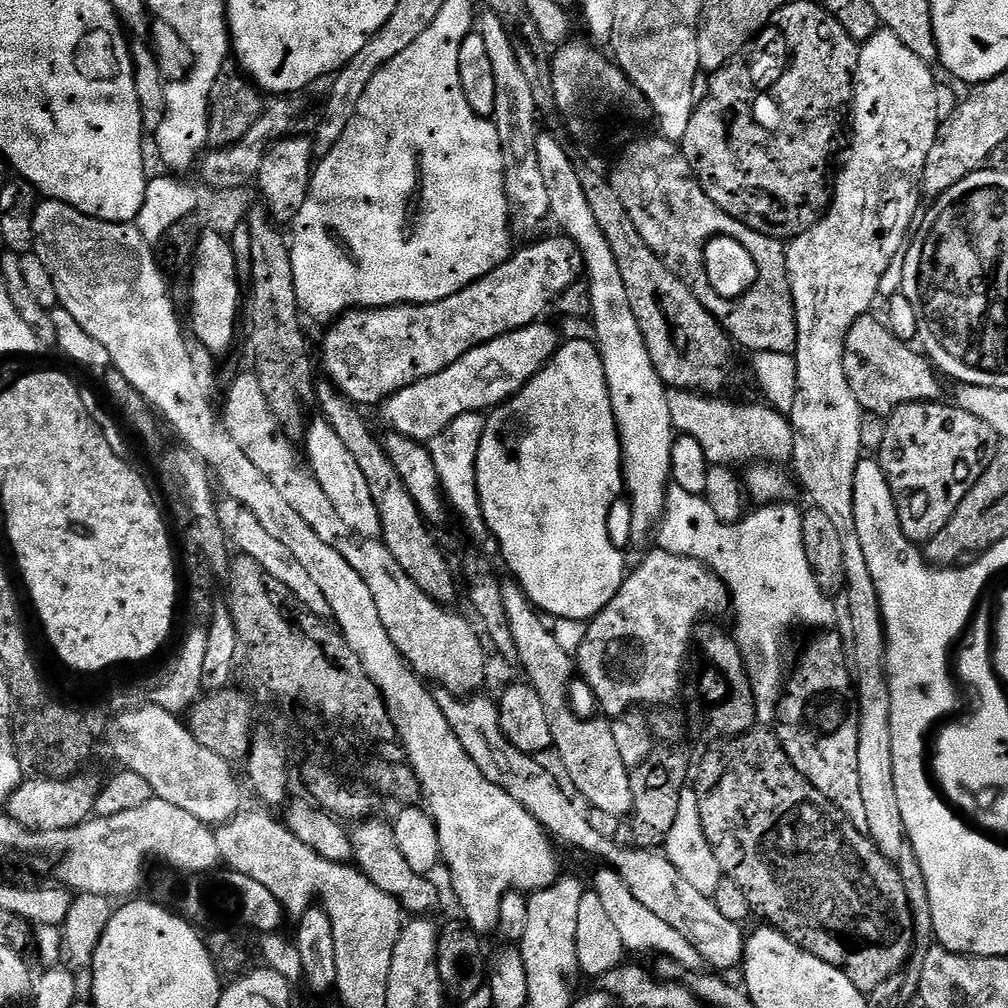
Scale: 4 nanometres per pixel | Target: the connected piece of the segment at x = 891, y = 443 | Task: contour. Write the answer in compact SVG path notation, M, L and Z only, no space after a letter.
M951 403L903 404L887 417L885 437L878 451L882 470L888 475L898 518L906 538L917 546L933 540L950 522L962 498L982 478L996 457L1001 438L982 418L966 414Z

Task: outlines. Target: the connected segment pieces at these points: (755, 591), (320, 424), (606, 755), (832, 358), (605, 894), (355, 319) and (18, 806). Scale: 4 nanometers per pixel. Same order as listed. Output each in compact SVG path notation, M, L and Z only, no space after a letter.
M672 486L655 536L663 551L700 560L728 587L734 612L736 608L735 631L745 649L753 648L760 655L756 664L754 660L754 666L748 669L756 722L760 726L772 726L780 715L780 699L786 687L784 663L788 660L788 648L784 639L788 631L812 607L820 608L820 620L825 629L835 629L836 608L828 601L831 599L818 586L810 570L802 542L804 517L801 509L796 509L792 502L781 502L765 504L755 510L757 512L749 511L735 524L726 524L718 518L704 496L695 496L690 494L690 490Z
M323 418L309 423L306 428L306 435L302 441L303 447L308 447L306 460L310 465L312 473L318 478L322 490L334 502L334 510L338 510L338 518L346 522L359 536L371 536L373 538L381 535L380 515L378 506L374 504L374 494L370 494L370 482L366 482L365 475L362 474L362 466L354 462L354 454L346 450L342 438L338 438L338 433L334 431L334 426Z
M508 578L502 583L502 602L506 605L506 618L510 622L510 634L514 634L514 642L518 645L518 664L524 667L527 683L532 685L533 690L542 698L542 707L546 709L546 718L550 721L550 732L555 752L561 758L566 771L574 778L574 784L581 797L588 799L588 804L598 810L606 810L624 818L632 810L632 778L630 769L623 764L622 756L618 752L618 743L614 740L612 725L607 719L583 720L574 709L568 705L568 691L572 688L572 672L574 676L574 656L562 650L558 643L549 621L545 619L539 608L532 603L530 597L517 584L515 579Z
M881 30L860 44L856 86L850 105L852 144L842 156L840 173L836 176L836 186L834 185L834 191L831 193L831 204L824 217L813 228L806 230L806 234L796 236L787 245L788 277L792 287L792 301L796 307L794 355L798 370L798 394L794 398L794 410L790 414L794 436L791 461L796 464L794 474L799 487L801 484L808 491L811 503L832 519L833 525L838 529L838 535L842 537L842 550L846 554L848 624L852 627L850 664L854 669L854 687L860 705L858 776L862 782L862 798L866 809L866 835L869 840L874 841L876 849L893 862L899 861L909 847L908 831L902 822L902 810L898 810L898 790L894 790L888 635L884 629L878 586L874 586L874 578L870 575L870 566L866 562L866 550L862 550L862 541L858 539L858 526L854 522L854 474L865 451L861 437L865 411L861 408L858 398L854 398L854 390L850 390L850 382L846 378L844 351L854 322L873 311L872 303L880 292L880 283L883 282L888 267L895 260L897 263L909 239L908 227L920 208L920 179L924 173L926 158L930 155L930 146L934 146L942 123L936 76L928 68L931 68L929 61L918 58L918 54L909 50L902 38L895 36L893 32Z
M600 866L596 877L592 880L591 887L598 894L598 898L602 898L602 907L606 909L606 914L617 927L624 947L629 953L656 952L655 954L668 957L688 970L695 964L701 963L701 958L694 946L682 934L678 934L677 930L672 929L666 922L662 922L662 918L658 918L658 914L653 914L646 906L642 906L642 902L638 902L638 898L634 898L634 894L630 894L626 882L622 882L622 878L615 870L607 866Z
M557 234L558 236L548 236L545 240L540 240L537 244L532 244L529 248L517 251L508 257L508 261L500 264L490 274L483 276L481 280L476 280L472 284L466 285L462 290L458 290L450 298L442 298L435 300L433 304L393 304L390 308L357 308L353 311L344 313L331 325L332 328L324 336L324 368L327 379L336 385L336 389L343 394L345 398L351 400L357 406L365 406L364 404L375 404L380 406L388 400L395 392L402 390L404 387L410 386L412 383L418 382L427 376L438 374L440 371L446 370L452 363L458 362L468 351L474 350L476 347L482 346L484 343L490 343L492 339L498 338L500 335L510 334L519 328L528 327L535 324L544 315L543 312L551 309L555 300L566 291L568 287L581 279L584 269L583 254L580 252L578 245L565 234Z
M72 775L67 779L25 779L8 799L6 805L8 816L32 832L66 830L84 823L95 813L98 796L102 789L102 780L96 776L84 775Z

